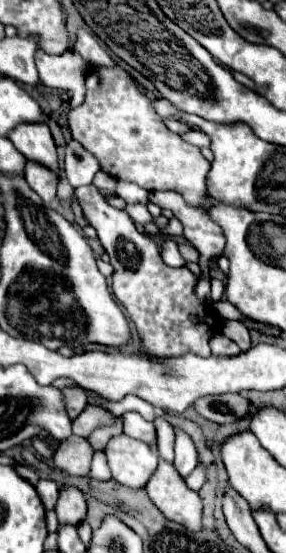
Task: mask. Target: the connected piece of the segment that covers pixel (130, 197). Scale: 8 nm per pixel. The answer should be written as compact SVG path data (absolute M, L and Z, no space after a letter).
M119 181L117 183L117 195L123 197L127 203L143 203L143 205L149 203L149 193L145 189L141 189L139 185L135 185L135 183Z

